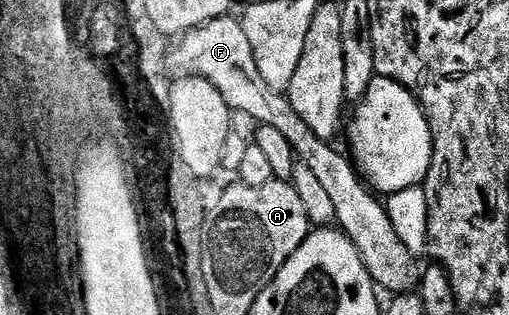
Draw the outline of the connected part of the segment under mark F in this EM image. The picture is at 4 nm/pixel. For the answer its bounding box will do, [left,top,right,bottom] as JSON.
[164,16,422,294]

